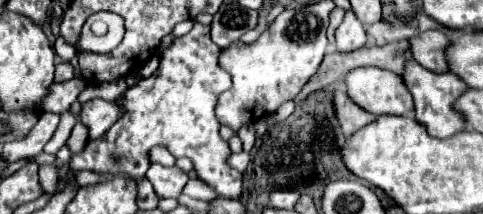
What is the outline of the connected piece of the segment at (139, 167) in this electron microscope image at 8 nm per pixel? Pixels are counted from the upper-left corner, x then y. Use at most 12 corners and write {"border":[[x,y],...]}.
{"border":[[210,28],[162,52],[124,116],[72,160],[144,178],[150,148],[188,156],[218,196],[242,174],[214,114],[232,84]]}

